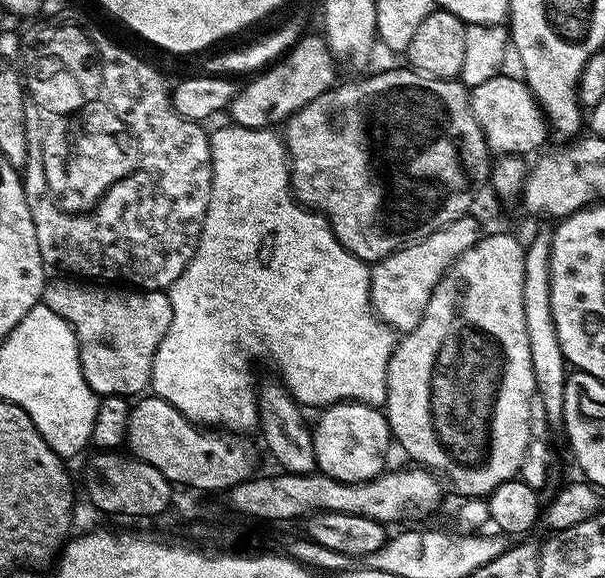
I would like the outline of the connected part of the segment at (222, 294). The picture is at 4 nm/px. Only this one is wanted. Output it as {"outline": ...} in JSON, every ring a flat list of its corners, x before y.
{"outline":[[227,123,224,129,212,132,210,138,213,167,211,198,193,259,180,277,171,284,169,290,173,323,169,323,169,331,165,339,161,339,161,347,153,359,150,388,154,396,165,399,173,407,177,407,177,411,181,411,197,425,246,434,251,431,247,429,254,430,259,423,259,399,253,385,251,389,251,361,268,361,279,372,278,380,290,391,300,406,326,407,338,405,340,401,360,401,376,407,386,406,387,368,397,344,397,334,375,314,375,308,371,305,371,271,368,262,357,259,335,238,330,223,323,218,322,213,299,204,291,191,289,158,278,132,271,129,246,129,234,123]]}

